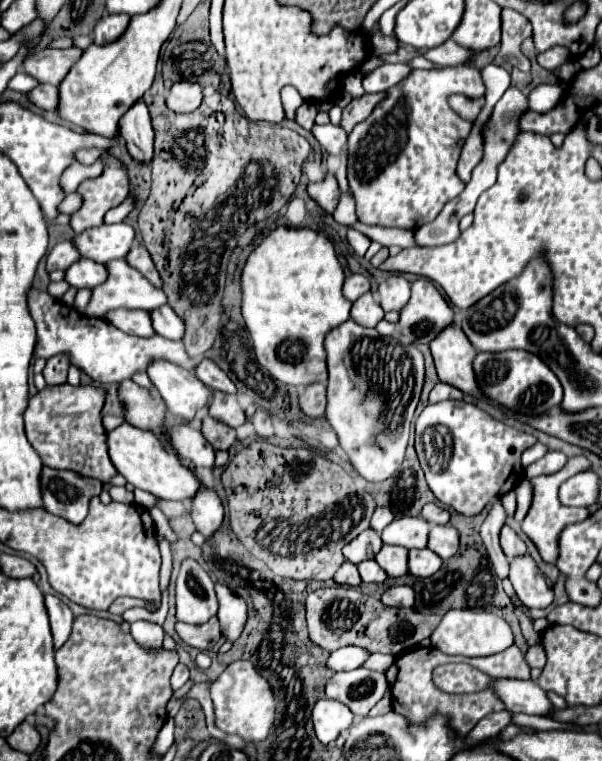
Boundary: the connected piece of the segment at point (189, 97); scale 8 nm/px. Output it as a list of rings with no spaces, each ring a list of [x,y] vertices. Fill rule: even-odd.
[[[175,82],[167,96],[167,108],[173,112],[193,112],[203,100],[203,90],[195,82]]]

